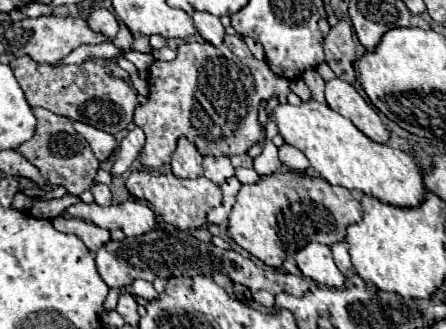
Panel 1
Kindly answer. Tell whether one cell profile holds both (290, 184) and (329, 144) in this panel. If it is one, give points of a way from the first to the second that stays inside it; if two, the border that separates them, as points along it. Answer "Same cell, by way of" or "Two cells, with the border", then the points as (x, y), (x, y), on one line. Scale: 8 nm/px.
Two cells, with the border (315, 174), (319, 174), (331, 185), (345, 187), (345, 189), (357, 194)

